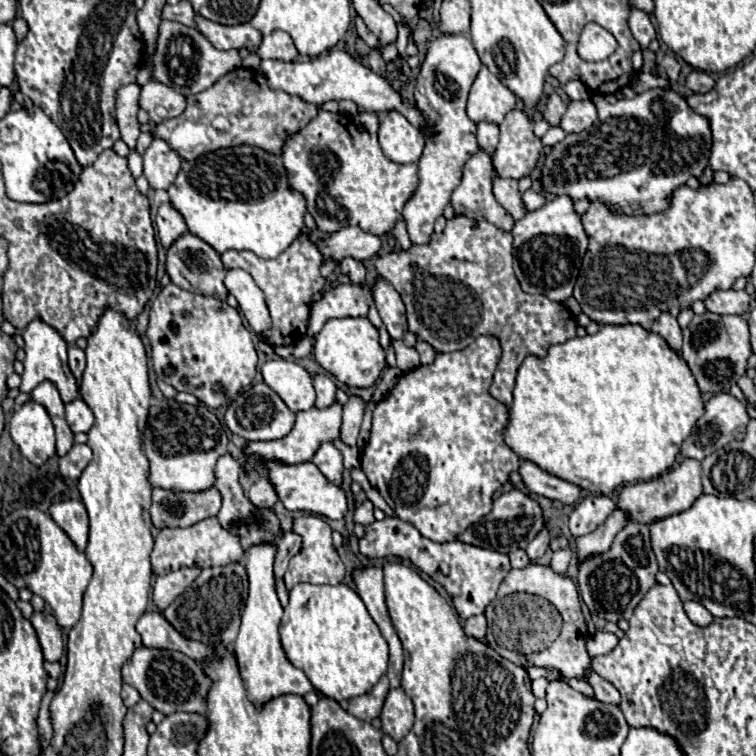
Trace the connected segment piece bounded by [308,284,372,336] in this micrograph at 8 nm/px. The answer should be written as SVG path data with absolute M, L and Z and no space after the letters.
M340 284L324 292L322 300L312 304L308 336L320 332L320 328L330 318L346 318L346 316L366 316L372 304L370 294L358 284Z

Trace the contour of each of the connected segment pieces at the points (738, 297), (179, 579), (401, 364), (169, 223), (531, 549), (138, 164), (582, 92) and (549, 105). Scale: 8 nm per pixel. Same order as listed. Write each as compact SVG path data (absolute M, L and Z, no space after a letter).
M718 290L706 300L706 310L716 314L744 314L750 306L750 296L744 290Z
M186 566L186 568L180 568L176 572L168 572L164 576L158 576L156 582L154 582L154 604L164 610L168 608L168 604L172 604L172 600L176 600L176 596L180 596L180 592L184 592L192 580L196 580L196 576L200 574L202 570L198 566Z
M390 340L394 354L396 354L396 368L400 368L402 372L410 372L412 368L420 366L420 354L416 348L410 348L404 344L404 340Z
M170 204L160 206L156 216L156 226L158 226L158 236L164 248L170 248L174 240L178 240L182 234L188 232L184 218Z
M546 528L528 544L526 548L526 554L530 556L530 560L538 560L546 550L548 550L548 542L550 542L550 536L546 532Z
M132 150L128 156L128 168L134 178L138 178L142 174L142 156L136 150Z
M578 80L568 82L568 84L564 86L564 92L570 96L570 100L588 100L588 98L590 98L588 88L586 88L582 82L578 82Z
M554 92L554 94L546 96L546 102L542 106L542 118L550 126L560 126L560 116L564 116L564 108L568 108L568 102Z

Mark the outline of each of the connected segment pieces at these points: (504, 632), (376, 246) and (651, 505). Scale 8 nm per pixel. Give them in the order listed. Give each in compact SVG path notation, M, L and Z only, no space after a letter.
M528 564L522 570L510 570L500 592L486 610L488 644L516 666L554 668L564 680L578 678L588 682L592 658L586 650L588 626L580 610L576 584L552 570L550 564Z
M348 226L342 228L340 232L334 232L322 240L318 240L318 248L324 254L324 260L334 258L342 260L346 256L358 258L358 260L368 260L376 258L382 250L382 238L370 232L364 232L362 228Z
M684 460L682 464L674 466L670 472L648 480L648 482L636 482L636 484L626 484L618 488L616 494L616 508L624 508L632 520L638 524L652 524L656 520L664 520L664 516L674 516L676 512L688 510L702 494L702 484L700 484L700 462L698 460Z

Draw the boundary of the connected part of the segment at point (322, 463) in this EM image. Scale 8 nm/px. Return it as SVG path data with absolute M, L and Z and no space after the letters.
M324 442L320 444L320 448L316 450L312 462L318 466L318 470L334 484L342 482L342 452L332 444L332 442Z

